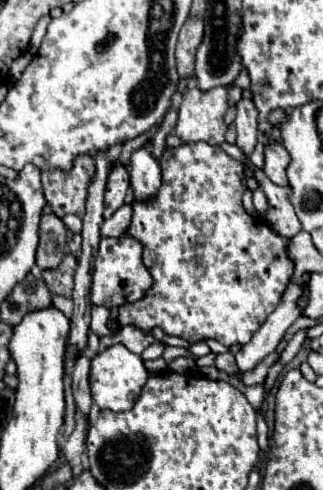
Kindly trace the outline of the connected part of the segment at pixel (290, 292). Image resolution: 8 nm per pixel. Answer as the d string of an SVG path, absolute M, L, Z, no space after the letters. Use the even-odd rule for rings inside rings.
M291 280L287 284L277 308L269 314L265 324L253 334L251 342L245 344L237 352L235 358L237 358L237 366L241 372L255 368L255 364L259 364L269 352L275 350L275 346L283 338L285 330L301 316L301 310L299 310L301 296L303 296L303 284L297 284Z

